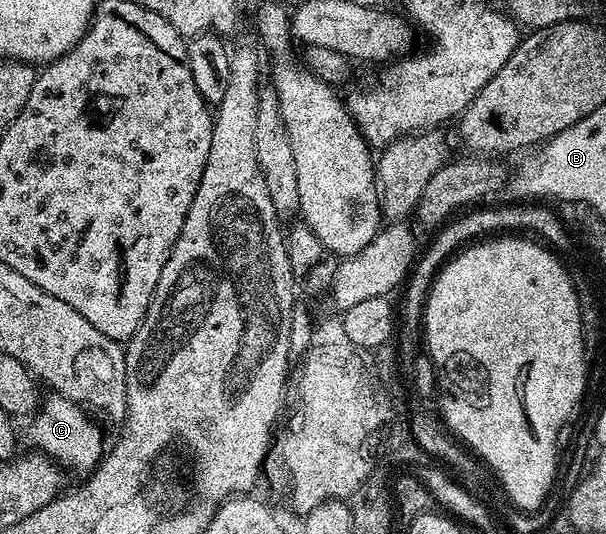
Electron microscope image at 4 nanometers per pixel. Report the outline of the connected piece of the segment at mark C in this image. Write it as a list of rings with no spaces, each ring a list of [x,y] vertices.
[[[48,395],[27,422],[28,437],[36,444],[33,446],[39,452],[51,457],[61,469],[73,469],[76,473],[88,475],[100,464],[106,452],[104,437],[100,434],[99,427],[88,417],[91,417],[89,410],[74,404],[73,401],[67,401],[59,395]]]

